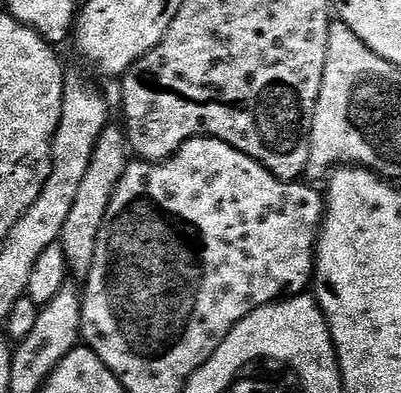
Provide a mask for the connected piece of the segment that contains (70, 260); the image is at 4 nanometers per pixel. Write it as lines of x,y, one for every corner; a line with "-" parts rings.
107,124
104,132
100,132
100,140
96,140
96,148
92,148
88,172
76,192
68,220
64,220
60,245
64,248
69,273
78,280
85,280
92,272
92,260
96,260
96,240
100,240
100,228
104,224
104,216
108,216
108,204
112,204
112,192
116,192
116,184
120,184
120,176
124,176
128,165
127,131
125,134
120,127
114,125

